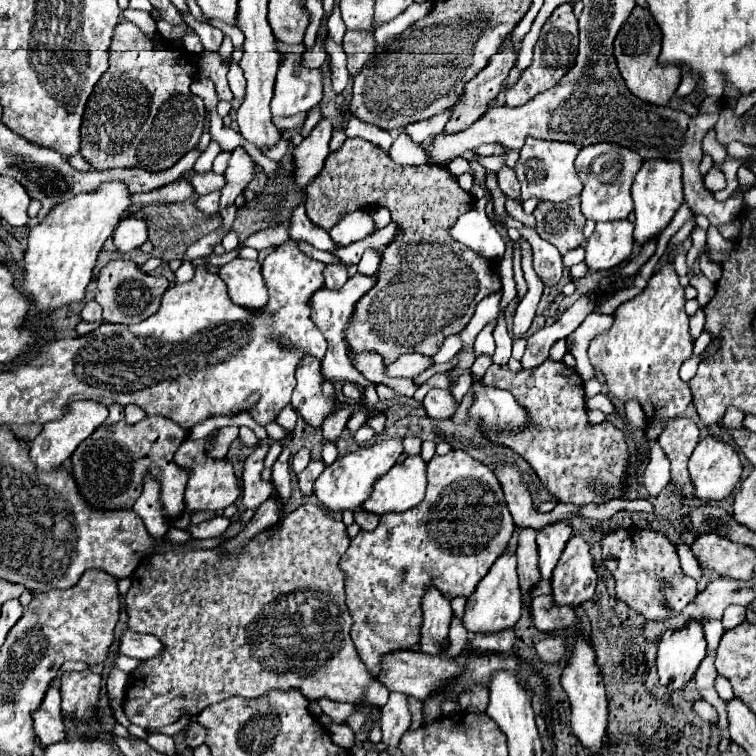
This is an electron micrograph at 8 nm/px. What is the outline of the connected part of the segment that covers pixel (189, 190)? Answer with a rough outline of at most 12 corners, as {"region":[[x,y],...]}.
{"region":[[187,180],[131,194],[131,204],[181,204],[197,196]]}

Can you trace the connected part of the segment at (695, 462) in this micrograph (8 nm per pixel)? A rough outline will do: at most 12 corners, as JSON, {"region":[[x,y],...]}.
{"region":[[713,436],[691,454],[701,500],[723,500],[739,482],[737,450]]}

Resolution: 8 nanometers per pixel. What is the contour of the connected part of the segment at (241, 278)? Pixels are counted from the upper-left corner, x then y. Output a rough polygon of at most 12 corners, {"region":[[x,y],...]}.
{"region":[[233,258],[219,268],[231,300],[263,308],[259,262]]}

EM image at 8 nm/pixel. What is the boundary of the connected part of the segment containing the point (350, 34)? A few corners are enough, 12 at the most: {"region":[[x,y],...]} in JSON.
{"region":[[346,30],[342,44],[345,53],[366,52],[376,48],[371,32]]}

